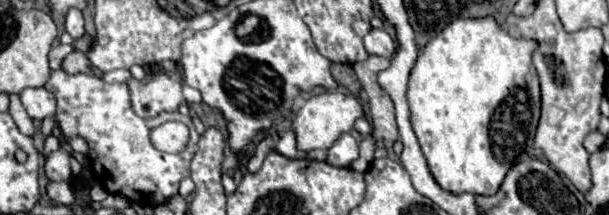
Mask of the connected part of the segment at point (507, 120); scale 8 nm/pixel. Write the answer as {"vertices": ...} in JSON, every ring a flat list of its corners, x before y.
{"vertices":[[487,18,487,20,455,20,451,22,443,32,439,32,439,36,435,36,435,40,431,40,423,52,419,54,411,76,409,76,409,90,407,90,407,100,409,100,409,108,411,108,411,126,415,130,415,136,419,140,419,146,427,158,427,166,431,170,431,176,435,178,435,182,451,192,451,194,475,194,475,196,493,196,497,194,507,170,511,166,515,166,521,156,527,152,527,140,529,136,535,136,535,128,539,122,539,78,535,72,535,66,531,62,531,52,535,50,535,42,533,40,515,40,511,38,495,20]]}

